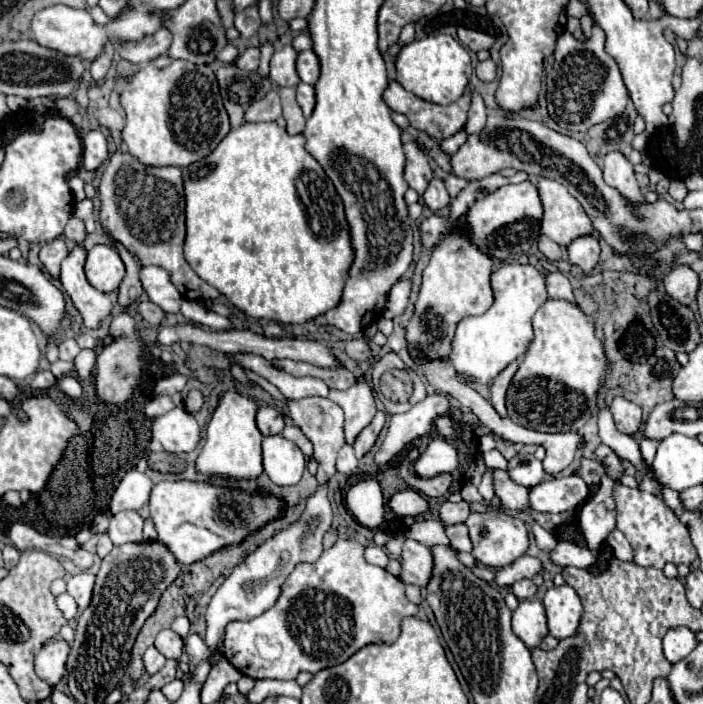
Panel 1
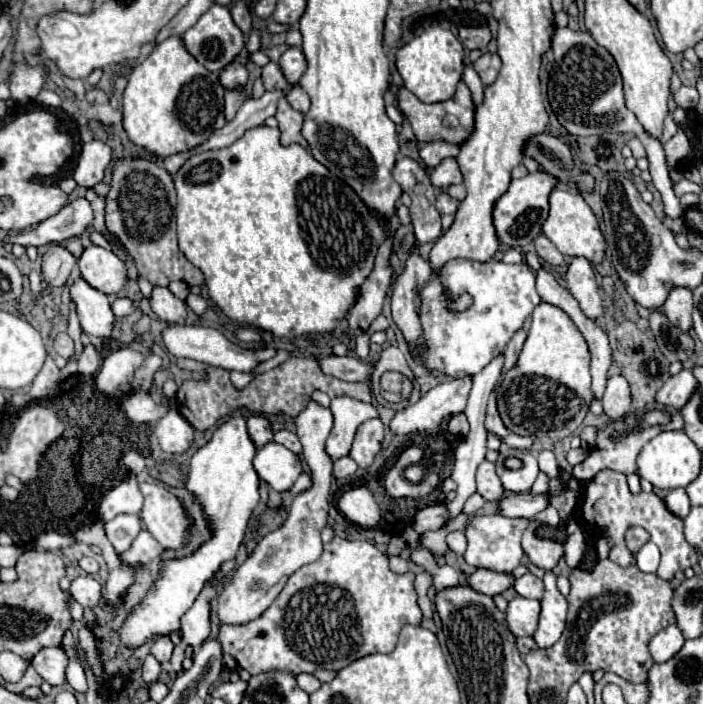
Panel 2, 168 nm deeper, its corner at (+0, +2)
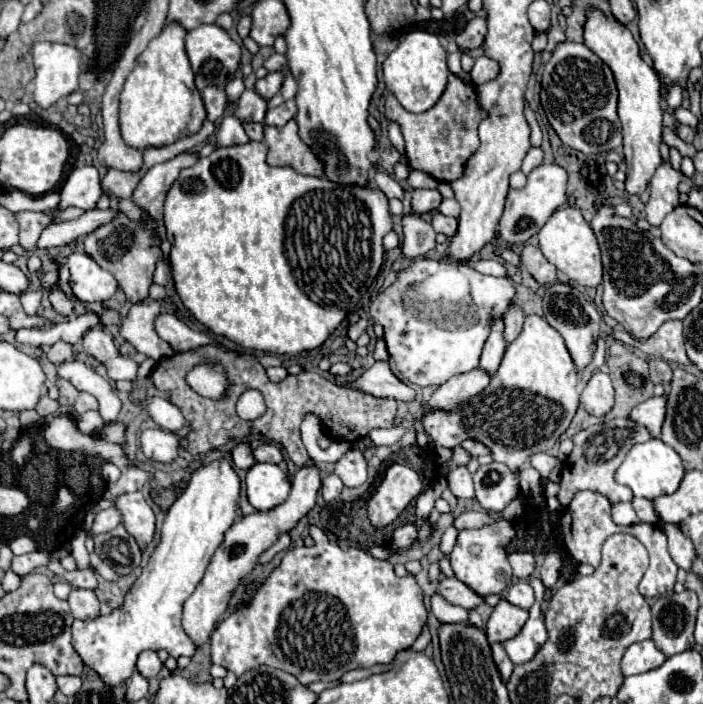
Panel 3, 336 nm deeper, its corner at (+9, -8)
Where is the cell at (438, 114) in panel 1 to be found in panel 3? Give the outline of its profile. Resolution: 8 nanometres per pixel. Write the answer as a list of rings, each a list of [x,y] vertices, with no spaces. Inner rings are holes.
[[[449,74],[447,88],[433,108],[421,114],[413,114],[407,112],[393,94],[389,94],[385,96],[385,118],[399,124],[405,138],[405,150],[413,168],[429,174],[435,180],[453,182],[463,176],[469,156],[473,156],[473,152],[477,152],[479,148],[477,126],[481,120],[487,118],[487,112],[479,104],[475,86],[455,74]]]

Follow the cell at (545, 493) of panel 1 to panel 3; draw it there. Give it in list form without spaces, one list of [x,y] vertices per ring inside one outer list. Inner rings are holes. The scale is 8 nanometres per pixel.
[[[463,512],[453,520],[453,526],[457,530],[465,530],[465,528],[479,528],[483,524],[491,524],[495,522],[495,516],[487,514],[487,512]]]

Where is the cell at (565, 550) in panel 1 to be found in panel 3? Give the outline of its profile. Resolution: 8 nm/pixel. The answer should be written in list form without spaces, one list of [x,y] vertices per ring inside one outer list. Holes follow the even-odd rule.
[[[513,552],[513,554],[509,554],[509,564],[513,568],[513,576],[517,576],[521,580],[531,576],[533,570],[535,570],[535,558],[529,552]]]

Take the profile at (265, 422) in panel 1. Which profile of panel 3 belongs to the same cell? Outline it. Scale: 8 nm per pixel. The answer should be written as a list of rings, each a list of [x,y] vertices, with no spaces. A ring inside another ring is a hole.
[[[237,444],[231,452],[231,460],[233,460],[233,466],[239,470],[249,470],[255,464],[255,458],[247,444]]]

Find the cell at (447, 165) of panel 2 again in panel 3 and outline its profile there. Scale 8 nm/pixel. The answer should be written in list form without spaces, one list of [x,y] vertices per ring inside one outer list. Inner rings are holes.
[[[415,190],[411,198],[411,208],[415,214],[427,214],[437,210],[441,204],[441,194],[437,190]]]

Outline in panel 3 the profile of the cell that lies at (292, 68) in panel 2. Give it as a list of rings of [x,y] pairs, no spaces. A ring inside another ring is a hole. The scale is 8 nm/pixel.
[[[271,72],[271,74],[267,74],[267,78],[257,80],[253,90],[255,90],[261,98],[271,100],[271,98],[279,92],[281,84],[283,84],[283,72]]]

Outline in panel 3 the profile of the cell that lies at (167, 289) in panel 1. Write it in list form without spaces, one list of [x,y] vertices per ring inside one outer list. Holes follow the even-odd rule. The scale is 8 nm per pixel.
[[[159,314],[155,320],[155,330],[161,340],[165,340],[175,352],[189,352],[199,346],[211,344],[211,338],[203,332],[191,330],[175,314]]]

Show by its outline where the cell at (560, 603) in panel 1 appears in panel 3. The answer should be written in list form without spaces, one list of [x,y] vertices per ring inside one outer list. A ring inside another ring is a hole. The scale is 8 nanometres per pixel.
[[[535,576],[529,582],[531,582],[531,586],[535,590],[537,602],[529,608],[529,620],[525,622],[525,626],[521,628],[521,632],[515,638],[503,642],[503,648],[509,654],[509,658],[511,658],[513,664],[525,664],[525,662],[529,662],[535,656],[535,652],[539,650],[539,646],[543,646],[545,640],[547,640],[547,630],[545,630],[543,614],[539,610],[545,588],[543,588],[541,580],[535,578]]]

